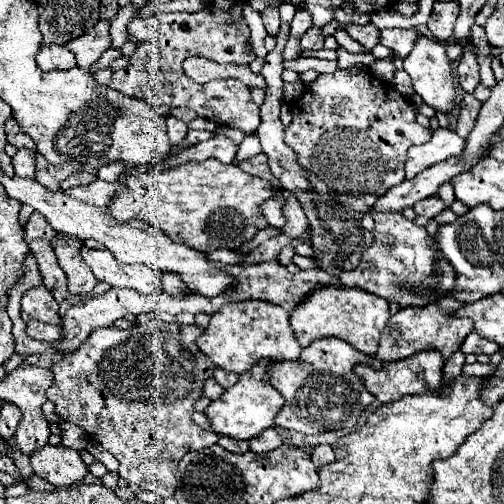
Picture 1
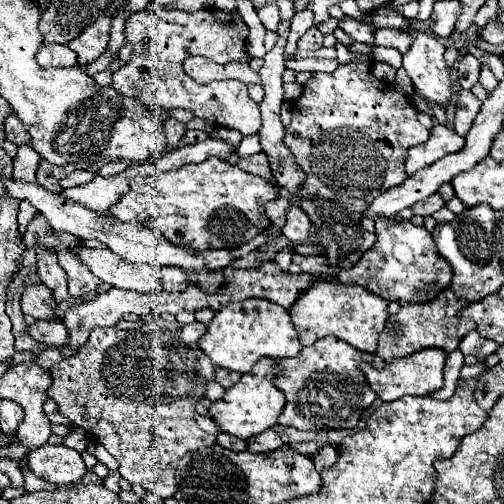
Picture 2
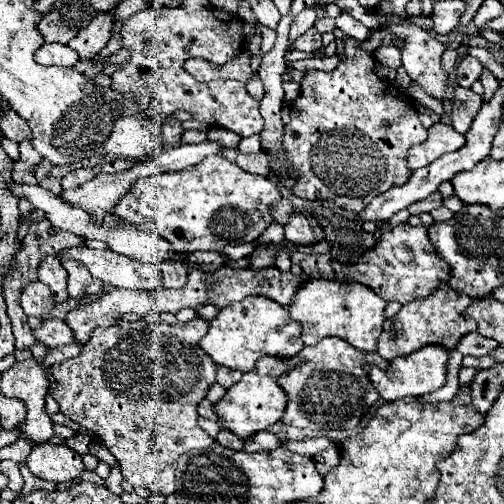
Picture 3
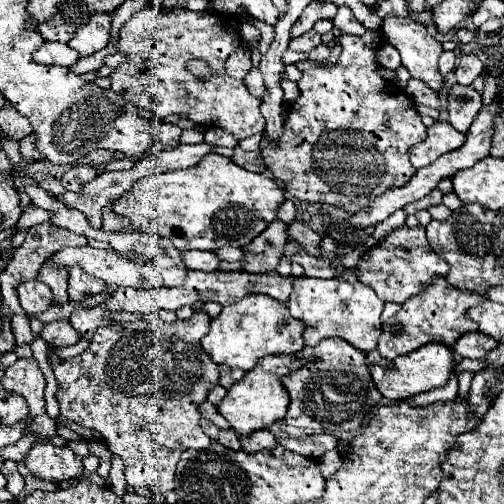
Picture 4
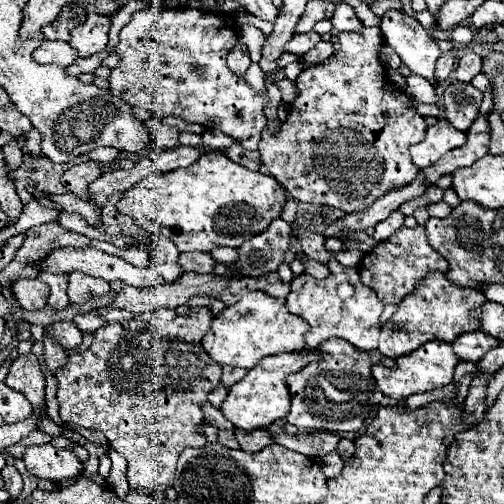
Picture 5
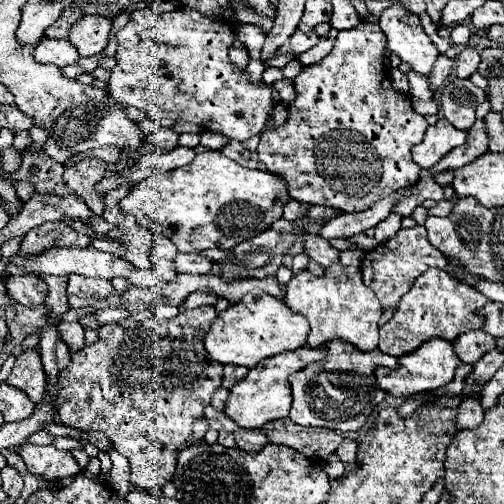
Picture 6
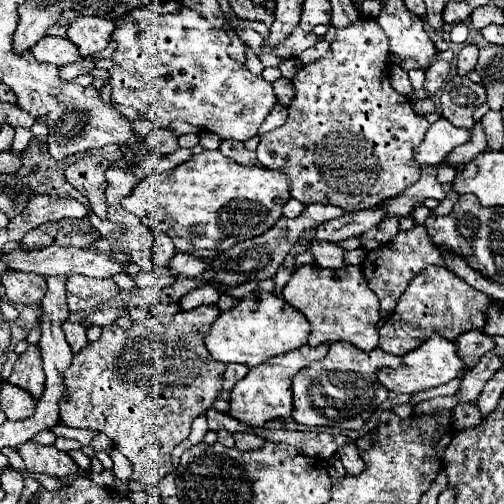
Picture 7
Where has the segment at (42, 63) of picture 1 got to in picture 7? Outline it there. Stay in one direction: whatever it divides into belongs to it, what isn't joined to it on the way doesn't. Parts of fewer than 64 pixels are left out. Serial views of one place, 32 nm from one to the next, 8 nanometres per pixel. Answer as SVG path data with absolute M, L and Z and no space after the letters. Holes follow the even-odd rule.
M44 36L32 48L32 54L38 62L56 64L56 66L66 66L80 60L78 48L68 38L54 38L54 36Z

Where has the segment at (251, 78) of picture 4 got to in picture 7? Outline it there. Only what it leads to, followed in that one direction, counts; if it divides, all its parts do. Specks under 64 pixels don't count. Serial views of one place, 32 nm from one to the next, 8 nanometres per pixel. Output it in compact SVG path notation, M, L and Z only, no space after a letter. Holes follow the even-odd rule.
M246 46L246 56L248 56L248 60L246 60L246 68L254 74L254 76L260 76L262 74L262 70L264 70L264 66L262 66L262 62L260 62L260 58Z

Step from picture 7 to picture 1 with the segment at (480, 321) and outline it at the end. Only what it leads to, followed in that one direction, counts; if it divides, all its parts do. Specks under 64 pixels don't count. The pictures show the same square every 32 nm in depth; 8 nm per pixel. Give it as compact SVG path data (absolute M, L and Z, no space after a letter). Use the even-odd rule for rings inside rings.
M448 294L448 296L444 296L444 300L438 300L436 304L430 304L428 308L404 308L404 310L398 310L386 322L386 326L382 330L382 340L380 340L376 356L382 362L394 362L394 360L408 358L408 356L416 354L416 352L422 352L422 350L438 350L442 354L442 358L448 360L456 350L460 350L466 336L474 330L472 320L454 318L454 312L460 306L462 304L456 304L456 300L452 300L452 296Z

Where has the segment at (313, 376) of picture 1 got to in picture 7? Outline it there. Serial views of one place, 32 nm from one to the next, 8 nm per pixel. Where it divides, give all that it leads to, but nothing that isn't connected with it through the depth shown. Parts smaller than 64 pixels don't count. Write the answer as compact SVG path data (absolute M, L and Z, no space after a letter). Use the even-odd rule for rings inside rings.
M330 342L324 360L314 362L292 376L292 418L304 426L328 426L342 432L360 430L388 396L388 390L380 388L380 382L376 380L376 372L386 364L400 364L400 356L380 352L380 348L364 352L346 342Z

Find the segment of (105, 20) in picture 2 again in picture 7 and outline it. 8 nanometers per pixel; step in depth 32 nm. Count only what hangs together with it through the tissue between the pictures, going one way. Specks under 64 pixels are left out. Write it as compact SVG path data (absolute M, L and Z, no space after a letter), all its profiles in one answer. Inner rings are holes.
M80 16L68 28L68 40L78 46L80 56L94 56L102 52L112 36L114 22L98 16Z

